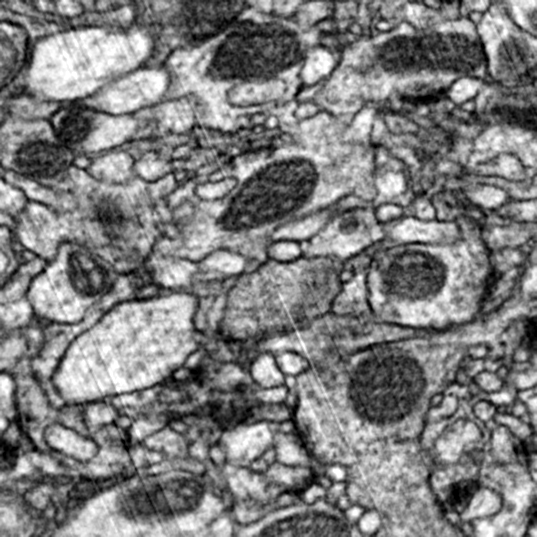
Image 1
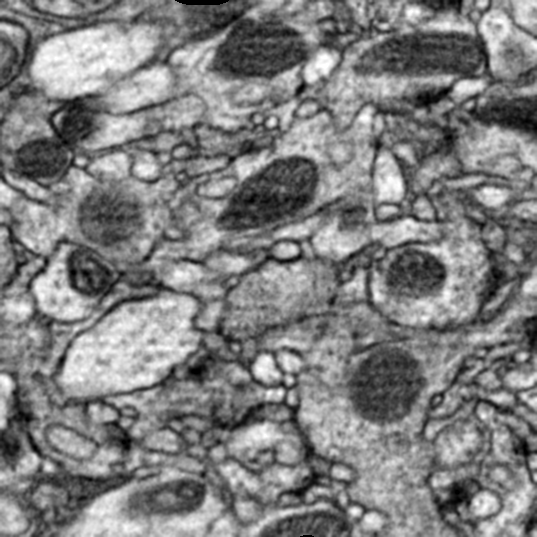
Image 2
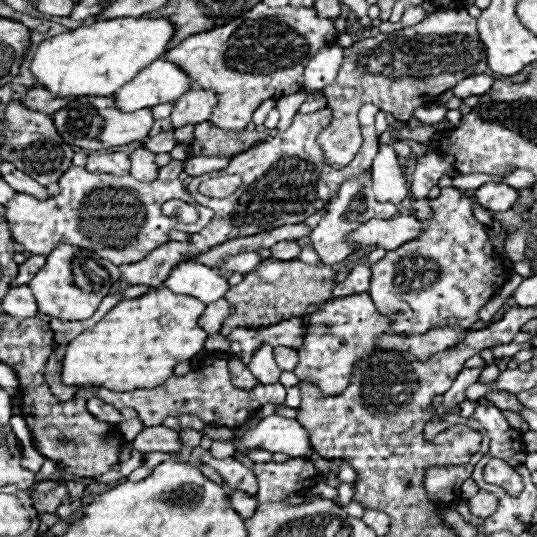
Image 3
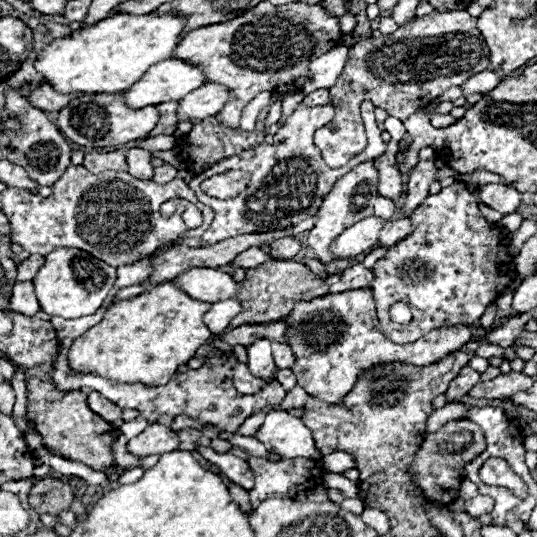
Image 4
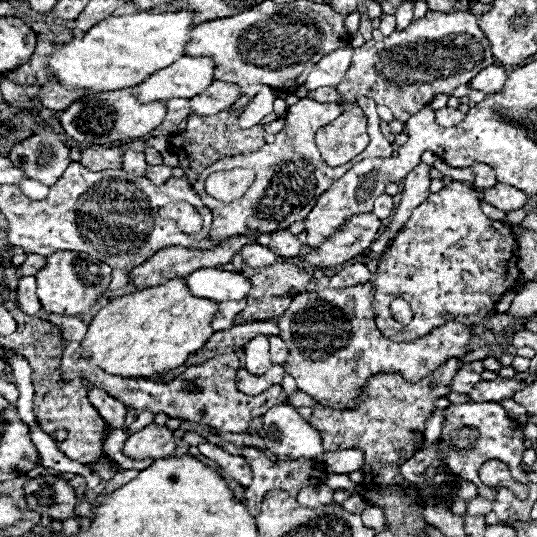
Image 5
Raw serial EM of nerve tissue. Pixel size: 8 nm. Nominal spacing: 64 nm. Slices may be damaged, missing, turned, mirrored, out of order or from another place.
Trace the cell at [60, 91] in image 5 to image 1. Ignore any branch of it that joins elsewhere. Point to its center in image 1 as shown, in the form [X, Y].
[22, 108]

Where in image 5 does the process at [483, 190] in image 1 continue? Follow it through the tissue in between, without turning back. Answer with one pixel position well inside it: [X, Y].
[508, 199]

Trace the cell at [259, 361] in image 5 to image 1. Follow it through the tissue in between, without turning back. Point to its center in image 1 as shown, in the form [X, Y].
[264, 370]

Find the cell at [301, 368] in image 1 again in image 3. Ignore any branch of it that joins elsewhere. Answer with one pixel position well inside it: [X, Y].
[288, 360]

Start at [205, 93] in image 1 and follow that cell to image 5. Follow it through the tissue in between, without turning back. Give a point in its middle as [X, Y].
[274, 46]

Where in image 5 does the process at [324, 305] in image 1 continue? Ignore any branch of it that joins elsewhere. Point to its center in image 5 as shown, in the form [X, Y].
[273, 287]

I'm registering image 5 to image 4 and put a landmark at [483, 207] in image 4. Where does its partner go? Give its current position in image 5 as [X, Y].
[483, 207]

